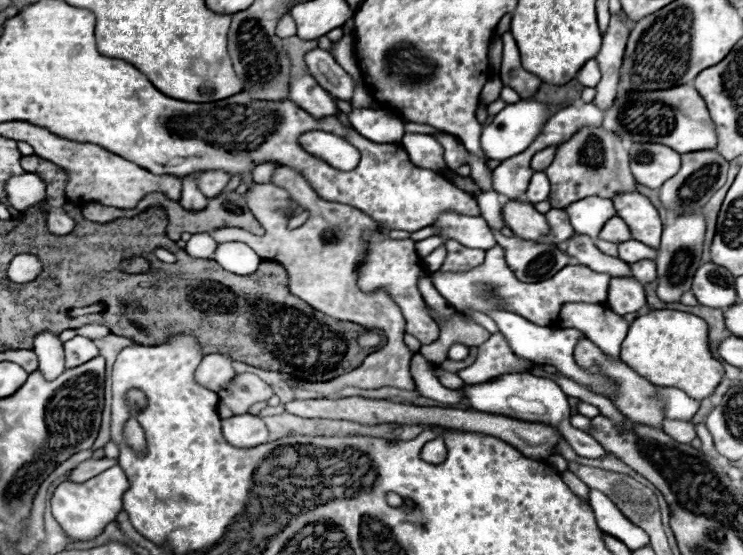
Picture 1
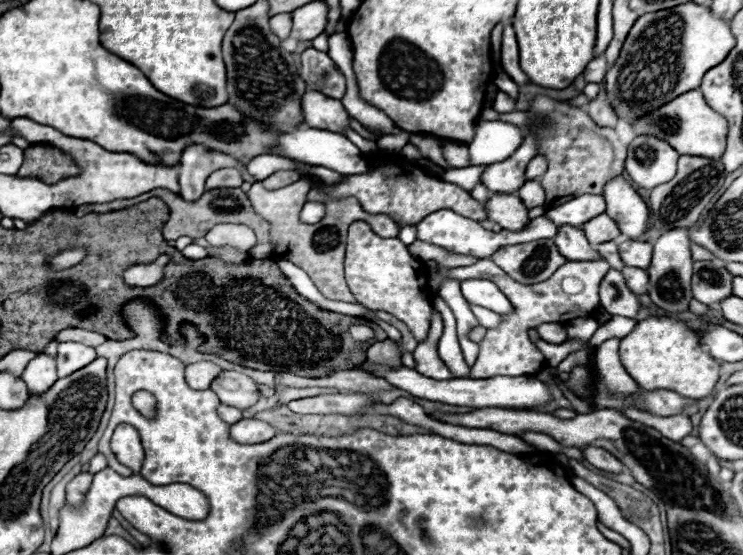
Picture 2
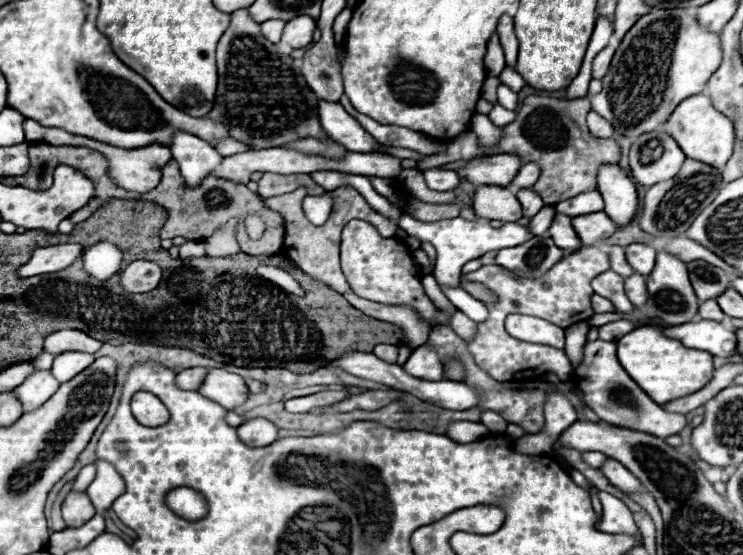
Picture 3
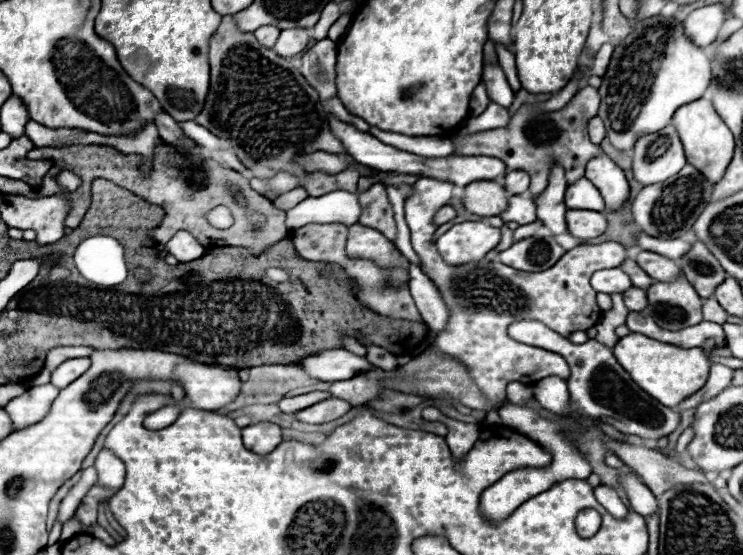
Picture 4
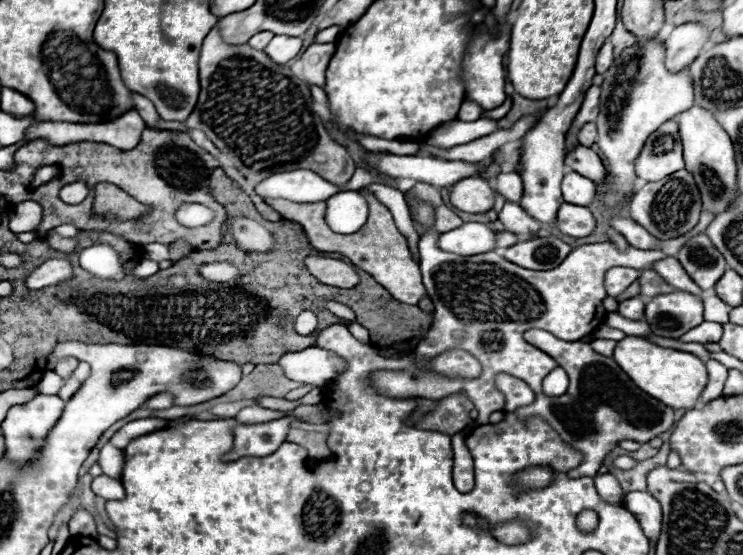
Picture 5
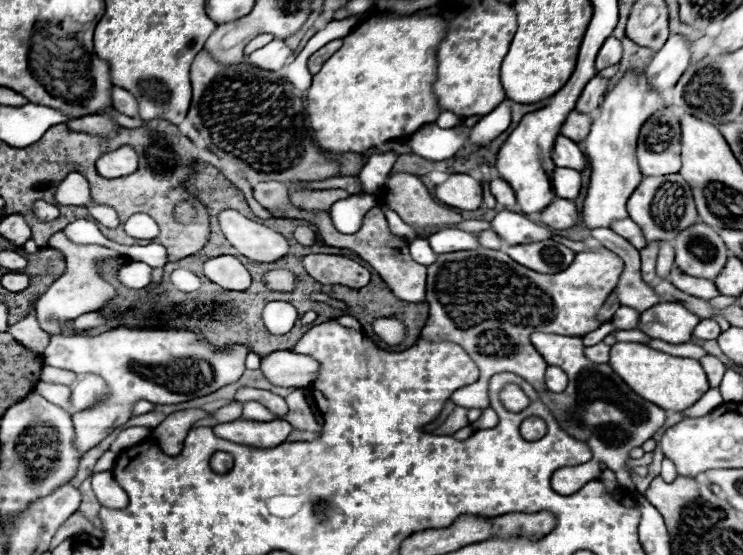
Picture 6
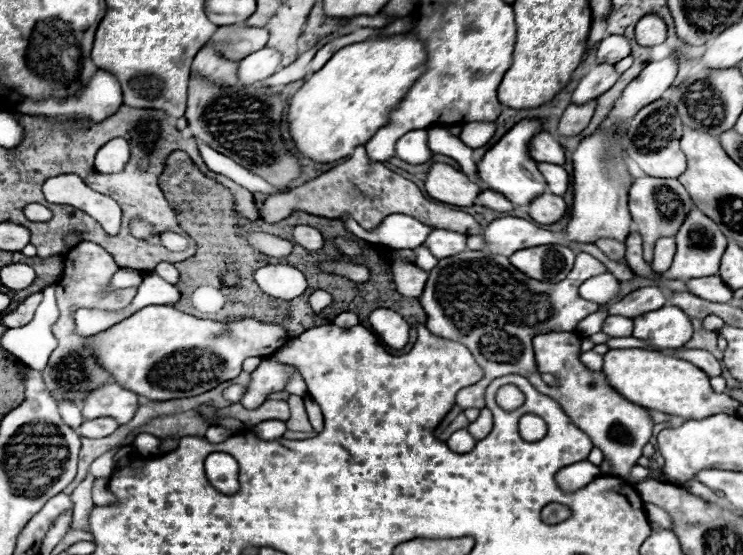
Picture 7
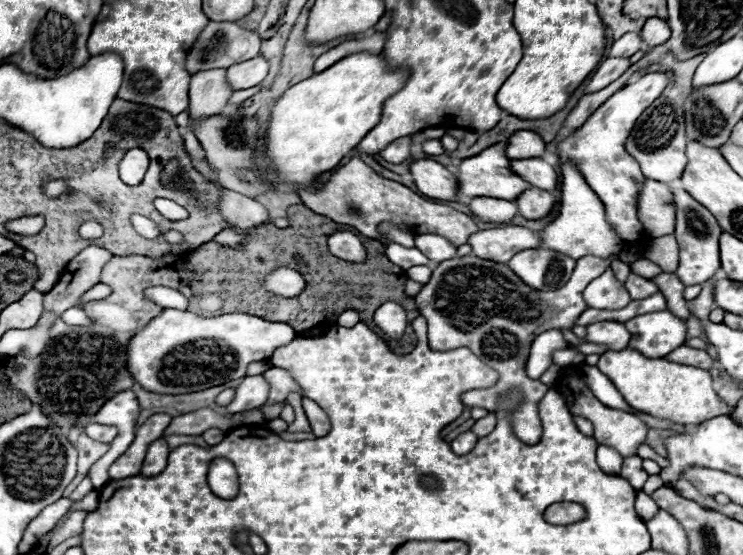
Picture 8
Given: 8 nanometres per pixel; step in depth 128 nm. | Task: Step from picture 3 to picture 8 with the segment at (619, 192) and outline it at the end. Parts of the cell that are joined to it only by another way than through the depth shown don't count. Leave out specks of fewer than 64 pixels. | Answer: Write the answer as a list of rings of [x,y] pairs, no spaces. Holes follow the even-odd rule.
[[[520,130],[514,132],[508,138],[508,148],[506,154],[512,160],[522,160],[522,158],[540,158],[546,152],[546,144],[544,140],[530,130]]]

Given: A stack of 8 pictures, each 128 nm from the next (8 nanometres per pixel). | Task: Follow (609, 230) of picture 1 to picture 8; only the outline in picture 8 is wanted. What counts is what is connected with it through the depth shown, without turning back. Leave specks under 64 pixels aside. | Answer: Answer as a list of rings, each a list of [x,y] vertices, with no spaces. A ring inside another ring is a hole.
[[[532,188],[528,192],[524,192],[522,196],[518,196],[518,208],[520,208],[520,214],[528,220],[538,220],[538,218],[544,218],[548,216],[552,210],[554,210],[554,204],[556,204],[556,198],[546,192],[546,190],[538,190],[538,188]]]

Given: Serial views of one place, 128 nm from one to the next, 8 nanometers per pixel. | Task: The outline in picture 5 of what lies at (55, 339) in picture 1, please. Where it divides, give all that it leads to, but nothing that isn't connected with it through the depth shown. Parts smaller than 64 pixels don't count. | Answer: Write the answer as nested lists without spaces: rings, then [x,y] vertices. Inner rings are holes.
[[[38,394],[26,404],[16,404],[8,410],[8,416],[2,422],[4,438],[6,438],[6,456],[14,462],[26,462],[36,456],[38,448],[42,448],[42,440],[48,430],[58,422],[64,410],[64,400],[54,394]]]

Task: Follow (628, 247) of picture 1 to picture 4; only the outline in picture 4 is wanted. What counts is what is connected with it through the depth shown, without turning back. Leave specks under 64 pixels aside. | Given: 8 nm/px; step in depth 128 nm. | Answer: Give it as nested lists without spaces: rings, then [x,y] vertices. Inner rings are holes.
[[[642,250],[638,252],[636,256],[636,262],[638,266],[654,280],[674,280],[680,272],[678,264],[670,258],[664,258],[656,252],[648,252],[648,250]]]

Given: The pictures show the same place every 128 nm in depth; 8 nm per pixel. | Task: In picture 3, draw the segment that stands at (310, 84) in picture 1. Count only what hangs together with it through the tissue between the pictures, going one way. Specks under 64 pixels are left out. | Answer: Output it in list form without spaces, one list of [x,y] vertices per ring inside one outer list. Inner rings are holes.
[[[318,100],[318,120],[322,130],[350,152],[382,152],[378,142],[338,102]]]

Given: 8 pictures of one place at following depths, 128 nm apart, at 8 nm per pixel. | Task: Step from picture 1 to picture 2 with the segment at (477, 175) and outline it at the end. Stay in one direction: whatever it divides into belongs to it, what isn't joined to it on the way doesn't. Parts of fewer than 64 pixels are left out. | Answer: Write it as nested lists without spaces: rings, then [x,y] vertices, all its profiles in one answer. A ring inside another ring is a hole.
[[[448,144],[448,146],[442,148],[442,152],[444,152],[444,158],[446,158],[454,168],[466,168],[466,166],[470,166],[466,144]]]

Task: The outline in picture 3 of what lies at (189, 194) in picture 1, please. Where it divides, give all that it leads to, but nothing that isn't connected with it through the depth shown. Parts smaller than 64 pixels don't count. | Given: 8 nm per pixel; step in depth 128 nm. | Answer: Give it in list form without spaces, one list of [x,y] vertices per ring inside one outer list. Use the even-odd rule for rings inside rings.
[[[186,132],[174,134],[170,150],[180,166],[180,174],[188,188],[198,188],[198,184],[202,184],[202,180],[210,172],[214,172],[224,158],[206,140]]]

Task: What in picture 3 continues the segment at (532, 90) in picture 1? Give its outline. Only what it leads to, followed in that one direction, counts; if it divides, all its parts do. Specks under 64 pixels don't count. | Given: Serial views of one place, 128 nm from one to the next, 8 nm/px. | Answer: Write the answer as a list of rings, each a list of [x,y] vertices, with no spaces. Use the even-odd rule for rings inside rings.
[[[504,14],[498,22],[498,36],[506,54],[506,66],[514,68],[516,66],[516,56],[518,56],[518,38],[514,34],[514,26],[512,26],[512,18],[508,14]]]

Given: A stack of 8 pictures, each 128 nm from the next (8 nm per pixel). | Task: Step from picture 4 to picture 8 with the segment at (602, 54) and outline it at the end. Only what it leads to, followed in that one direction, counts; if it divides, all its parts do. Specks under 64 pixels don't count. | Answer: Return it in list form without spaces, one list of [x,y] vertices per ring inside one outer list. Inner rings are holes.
[[[628,32],[622,38],[614,40],[614,44],[610,46],[608,56],[632,56],[634,52],[638,52],[642,48],[642,38],[640,34]]]

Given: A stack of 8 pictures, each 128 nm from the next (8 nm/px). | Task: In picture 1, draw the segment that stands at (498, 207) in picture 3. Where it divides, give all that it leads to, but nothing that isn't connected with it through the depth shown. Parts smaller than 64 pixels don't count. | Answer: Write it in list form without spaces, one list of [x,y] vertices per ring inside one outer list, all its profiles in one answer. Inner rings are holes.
[[[510,200],[504,208],[502,208],[502,216],[508,228],[514,230],[514,234],[518,238],[526,238],[532,242],[544,242],[548,244],[548,232],[550,226],[546,222],[546,216],[540,214],[532,204],[522,202],[522,200]]]

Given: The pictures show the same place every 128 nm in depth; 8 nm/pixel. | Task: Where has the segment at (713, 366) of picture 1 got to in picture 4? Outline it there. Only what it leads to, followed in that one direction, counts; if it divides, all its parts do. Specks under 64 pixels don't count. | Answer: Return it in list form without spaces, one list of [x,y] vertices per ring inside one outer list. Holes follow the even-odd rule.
[[[628,334],[618,340],[614,346],[614,354],[622,368],[630,374],[630,378],[652,398],[656,398],[660,404],[676,408],[678,402],[682,402],[686,396],[692,396],[706,384],[706,376],[710,370],[710,360],[704,354],[704,350],[698,348],[678,348],[674,344],[658,342],[652,338],[646,338],[644,334]]]

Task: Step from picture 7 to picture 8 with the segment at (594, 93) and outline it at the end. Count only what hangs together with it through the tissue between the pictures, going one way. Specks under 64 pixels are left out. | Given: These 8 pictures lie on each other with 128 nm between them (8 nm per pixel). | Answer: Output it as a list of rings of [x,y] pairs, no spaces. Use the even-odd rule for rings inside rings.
[[[606,58],[598,64],[598,68],[594,70],[594,74],[590,76],[584,94],[590,92],[598,92],[598,88],[606,88],[606,84],[612,84],[614,80],[618,80],[626,70],[630,68],[628,58]]]

